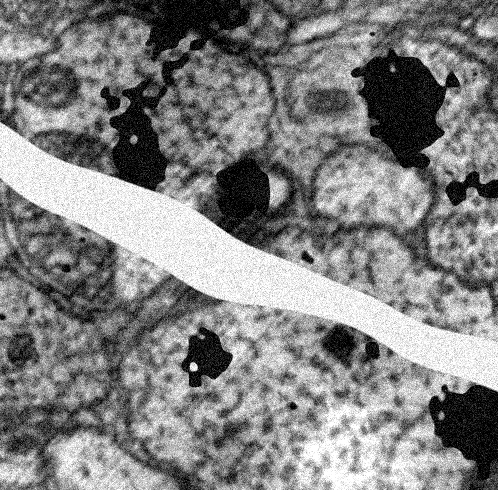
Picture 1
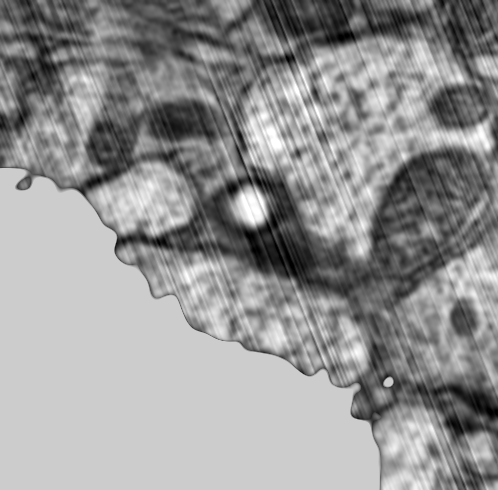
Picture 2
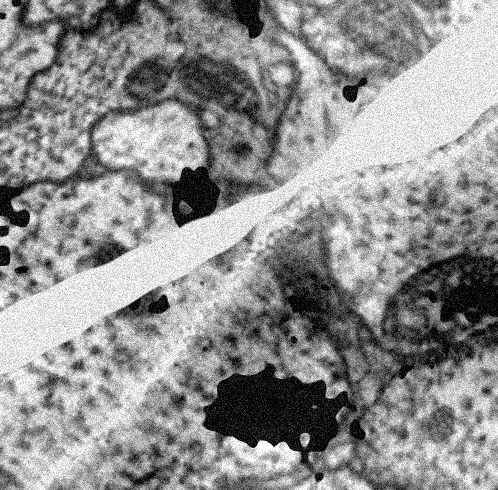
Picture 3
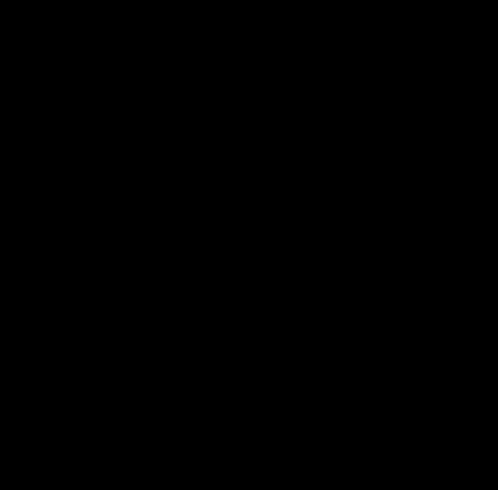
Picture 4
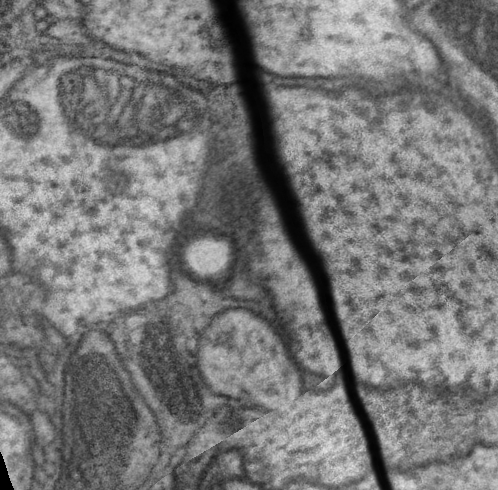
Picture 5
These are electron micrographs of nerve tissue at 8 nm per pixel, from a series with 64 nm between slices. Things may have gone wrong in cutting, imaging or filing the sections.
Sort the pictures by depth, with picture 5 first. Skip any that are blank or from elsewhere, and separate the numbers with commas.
5, 3, 2, 1

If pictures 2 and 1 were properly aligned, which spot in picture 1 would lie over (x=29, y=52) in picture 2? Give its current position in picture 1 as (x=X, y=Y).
(x=479, y=34)

